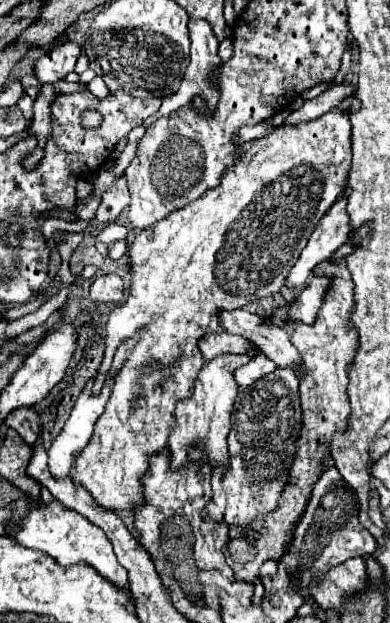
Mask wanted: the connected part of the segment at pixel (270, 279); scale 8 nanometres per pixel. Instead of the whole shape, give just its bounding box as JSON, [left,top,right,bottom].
[70,110,352,510]

